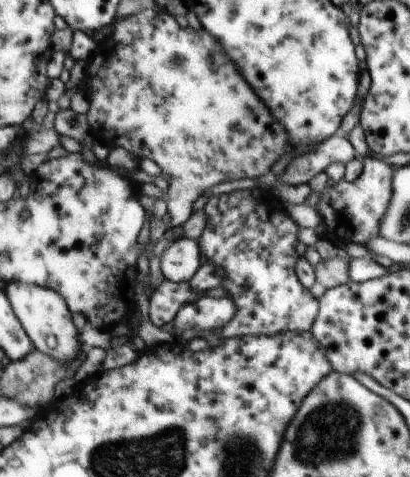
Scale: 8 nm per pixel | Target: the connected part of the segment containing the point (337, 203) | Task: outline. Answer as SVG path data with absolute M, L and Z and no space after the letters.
M375 154L371 158L362 158L362 172L361 175L354 182L347 182L340 180L334 186L328 187L322 192L321 200L317 206L317 212L324 217L325 226L329 231L335 232L337 236L342 237L347 242L366 244L370 237L378 236L379 222L384 216L384 212L389 205L392 196L392 177L394 170L389 164L385 164L383 160L377 160Z

